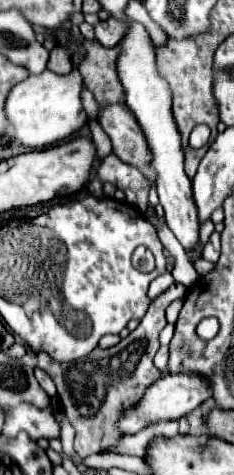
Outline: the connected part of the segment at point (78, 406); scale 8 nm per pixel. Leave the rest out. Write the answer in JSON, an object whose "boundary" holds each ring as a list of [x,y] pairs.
{"boundary":[[[172,283],[150,303],[140,325],[126,339],[110,349],[96,347],[90,355],[72,361],[72,375],[64,375],[70,369],[70,363],[56,363],[46,353],[38,353],[38,367],[56,383],[64,413],[76,429],[76,439],[94,439],[94,453],[116,445],[116,441],[122,437],[120,431],[116,431],[118,415],[126,407],[132,407],[144,395],[148,385],[160,377],[160,371],[154,367],[152,359],[160,347],[158,335],[166,325],[164,311],[182,295],[186,295],[186,287],[182,283]]]}

